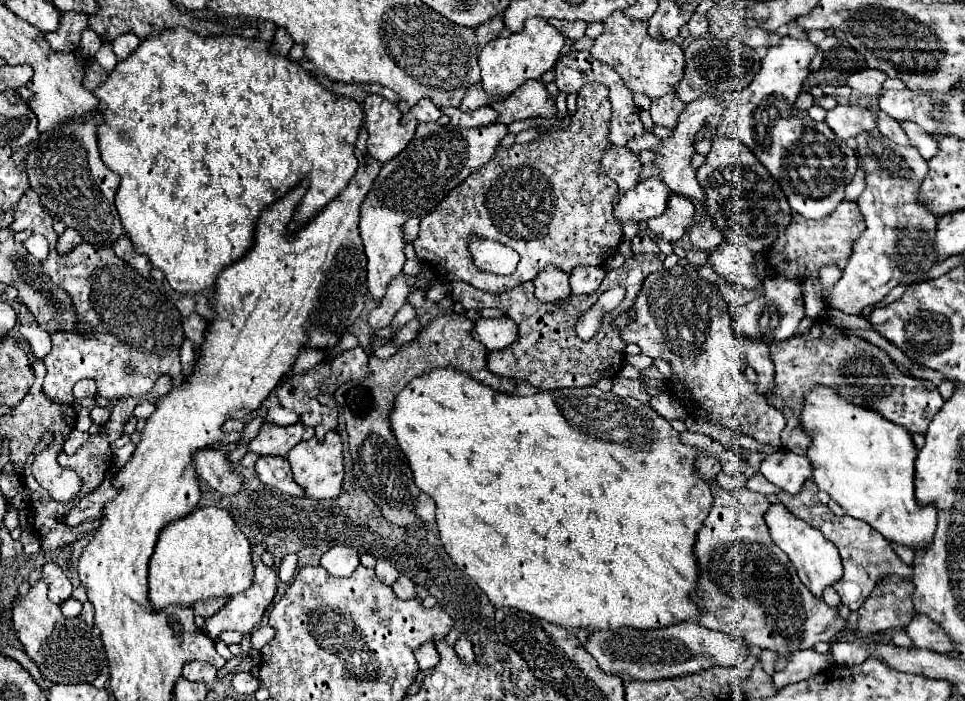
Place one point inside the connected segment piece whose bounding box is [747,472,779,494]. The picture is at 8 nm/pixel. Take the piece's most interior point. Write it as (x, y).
(758, 483)

